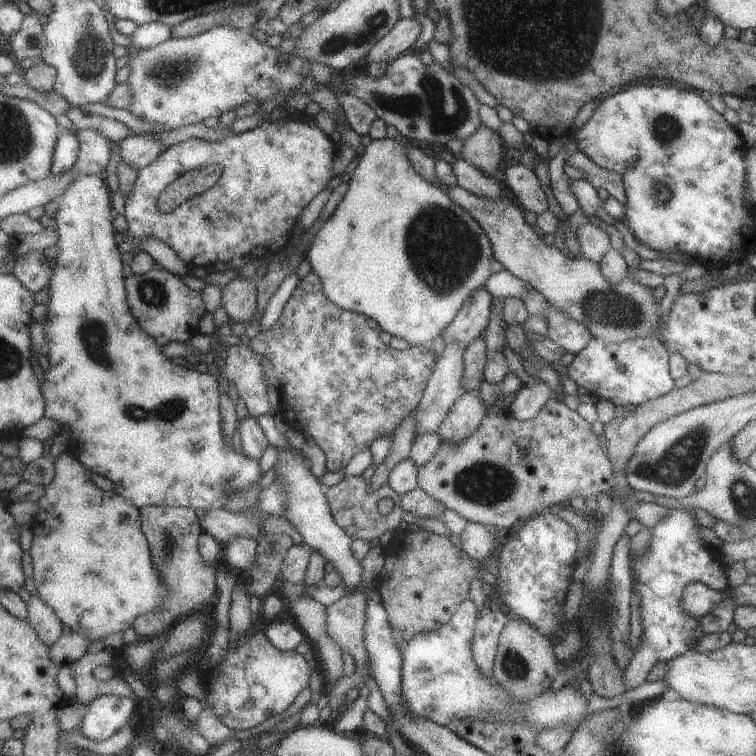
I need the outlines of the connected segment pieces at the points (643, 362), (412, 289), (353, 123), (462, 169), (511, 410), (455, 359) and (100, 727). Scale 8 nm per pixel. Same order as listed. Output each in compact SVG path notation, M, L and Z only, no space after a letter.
M650 336L615 343L592 338L565 369L577 386L586 388L593 398L605 398L616 406L630 405L635 408L674 388L674 379L670 375L668 366L669 355L663 342Z
M388 137L373 141L366 140L364 151L359 157L354 174L350 176L346 194L340 199L333 214L326 222L323 222L319 231L314 235L306 258L310 262L312 270L320 277L324 294L328 300L343 309L356 311L374 319L382 330L386 330L391 336L398 336L398 338L406 340L409 345L432 351L434 350L434 338L441 336L444 329L448 328L448 325L456 318L458 311L464 306L470 295L476 289L484 287L486 281L493 275L490 271L494 259L492 243L469 212L450 200L445 190L433 185L412 168L407 150L399 140Z
M350 93L336 94L336 96L341 102L349 127L362 138L367 139L367 132L370 130L374 119L377 118L374 109L368 106L365 100Z
M458 157L451 167L457 176L457 184L469 193L489 199L495 199L501 195L501 188L497 184L496 178L489 177L464 159Z
M546 383L536 384L536 386L524 384L507 409L507 416L519 421L533 419L536 411L542 409L543 404L549 398L551 398L550 388Z
M446 343L442 356L437 358L435 367L427 380L425 389L420 397L418 406L415 408L415 434L438 433L440 425L448 416L450 409L454 406L458 397L464 392L461 387L461 378L464 370L463 345Z
M105 694L89 704L79 731L93 742L102 742L114 735L134 712L135 697Z

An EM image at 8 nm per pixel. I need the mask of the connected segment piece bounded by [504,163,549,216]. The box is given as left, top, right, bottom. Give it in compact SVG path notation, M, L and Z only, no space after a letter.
M522 163L512 165L504 172L504 182L516 196L517 204L525 210L530 210L537 216L549 210L548 198L532 168Z

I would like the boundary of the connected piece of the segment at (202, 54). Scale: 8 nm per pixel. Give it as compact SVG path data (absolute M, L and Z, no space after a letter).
M229 26L211 28L191 37L168 37L161 43L132 53L129 56L129 86L132 100L127 110L146 122L165 124L167 130L195 124L242 106L243 103L259 99L260 105L276 92L292 95L300 88L304 79L299 72L301 64L290 60L280 61L282 56L270 42L262 44L249 30Z

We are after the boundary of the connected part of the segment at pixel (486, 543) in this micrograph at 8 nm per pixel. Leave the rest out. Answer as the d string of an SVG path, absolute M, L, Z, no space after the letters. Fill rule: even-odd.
M468 522L464 530L459 534L462 542L462 550L471 556L476 562L489 556L498 547L498 538L494 538L486 525Z

